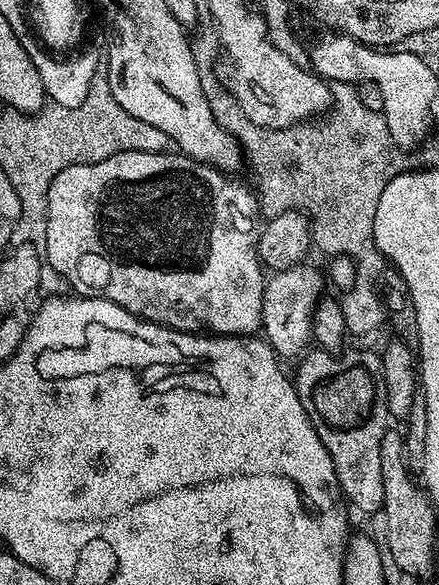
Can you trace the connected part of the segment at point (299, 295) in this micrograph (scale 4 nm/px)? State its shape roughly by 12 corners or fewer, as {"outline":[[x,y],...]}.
{"outline":[[310,264],[271,273],[262,332],[276,355],[299,357],[325,292]]}

